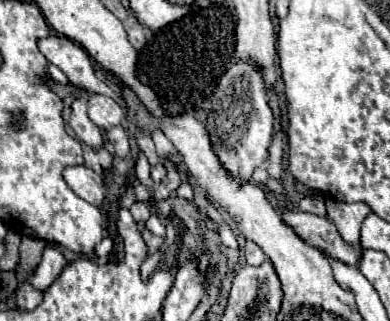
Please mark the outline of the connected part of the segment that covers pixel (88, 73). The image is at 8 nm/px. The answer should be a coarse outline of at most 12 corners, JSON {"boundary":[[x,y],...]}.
{"boundary":[[61,34],[41,38],[43,56],[89,94],[115,96],[95,78],[89,54]]}

